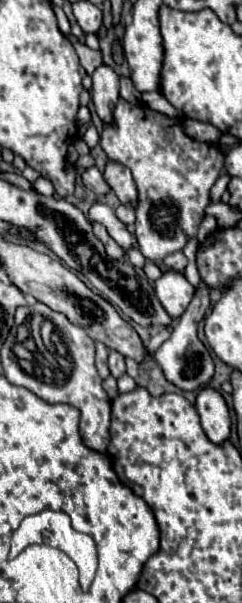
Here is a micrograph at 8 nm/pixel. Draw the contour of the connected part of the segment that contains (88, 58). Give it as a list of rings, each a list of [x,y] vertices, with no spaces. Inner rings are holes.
[[[68,35],[68,39],[70,39],[70,43],[74,45],[74,49],[76,49],[78,57],[80,57],[80,65],[86,69],[88,75],[90,75],[98,65],[102,65],[102,53],[100,53],[100,51],[88,49],[88,47],[86,47],[84,43],[80,43],[78,37],[74,37],[74,35]]]

